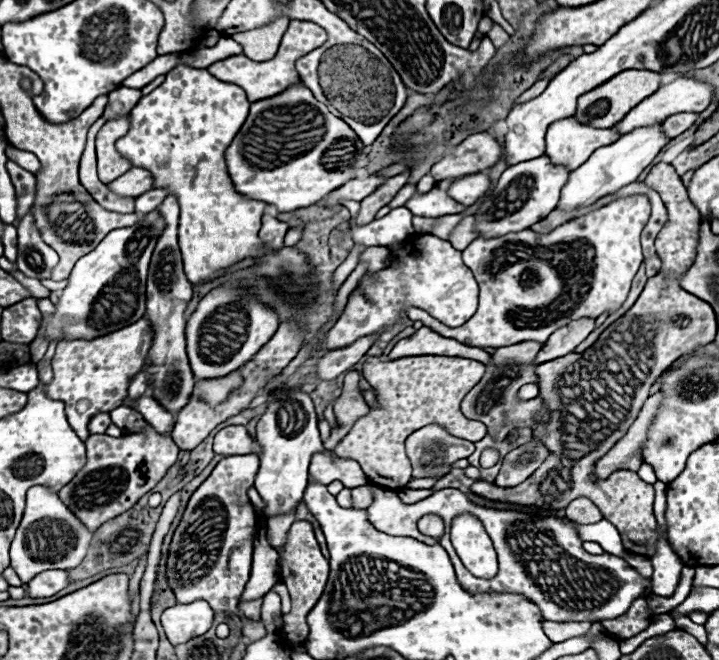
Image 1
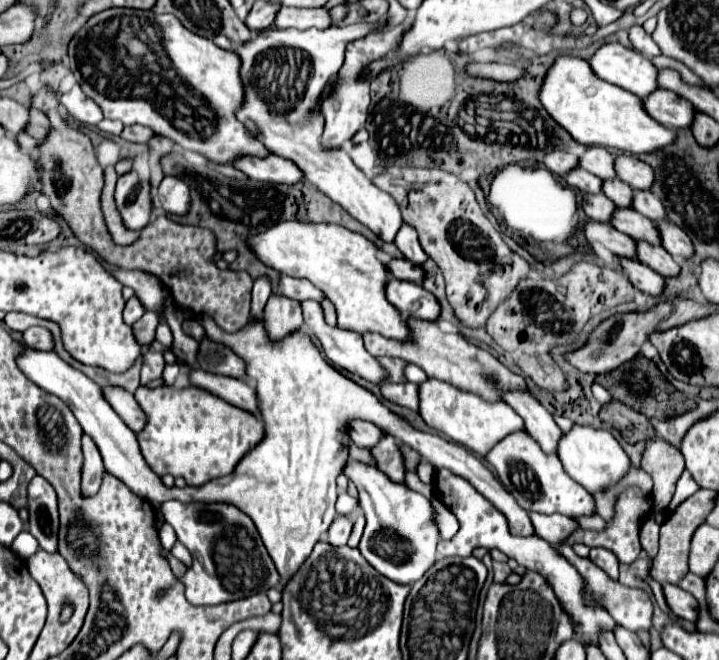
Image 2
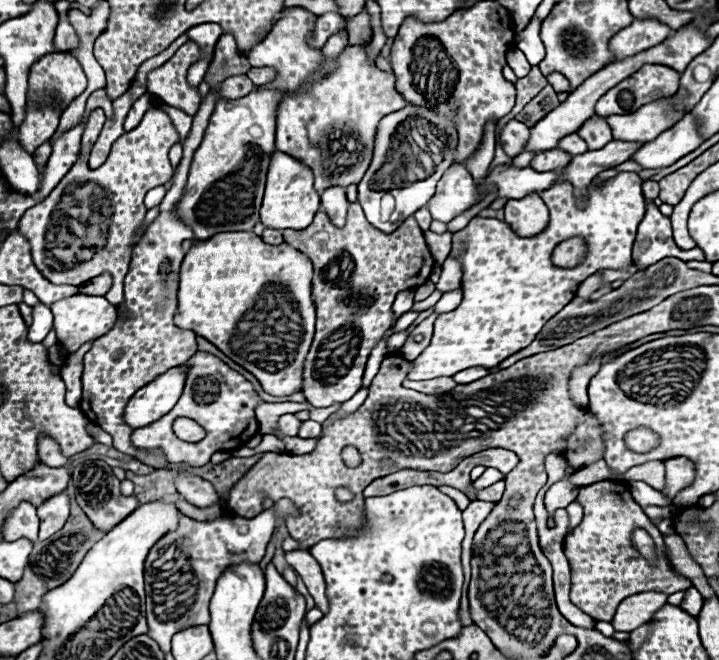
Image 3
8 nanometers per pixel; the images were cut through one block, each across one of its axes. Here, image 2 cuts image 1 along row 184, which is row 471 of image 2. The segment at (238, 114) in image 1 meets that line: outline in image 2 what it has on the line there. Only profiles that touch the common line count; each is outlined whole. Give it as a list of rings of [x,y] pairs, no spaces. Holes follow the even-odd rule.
[[[140,386],[134,396],[148,418],[146,428],[138,434],[138,444],[146,464],[158,476],[164,476],[164,474],[172,474],[174,478],[182,476],[188,486],[202,486],[214,478],[228,476],[230,472],[234,472],[236,464],[264,438],[264,422],[258,416],[252,416],[246,410],[234,408],[232,404],[224,402],[222,398],[198,386],[188,386],[184,390],[178,390],[174,386],[162,386],[152,390],[146,386]]]

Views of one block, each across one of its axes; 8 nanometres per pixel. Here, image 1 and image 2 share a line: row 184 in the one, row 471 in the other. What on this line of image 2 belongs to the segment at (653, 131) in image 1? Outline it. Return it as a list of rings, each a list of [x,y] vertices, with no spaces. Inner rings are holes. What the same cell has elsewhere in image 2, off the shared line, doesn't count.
[[[574,424],[558,440],[558,458],[562,460],[564,472],[572,480],[582,484],[588,492],[618,482],[626,474],[626,468],[630,468],[630,460],[626,452],[620,448],[620,444],[614,440],[614,436],[608,430],[596,430],[592,426],[580,426],[580,424]]]

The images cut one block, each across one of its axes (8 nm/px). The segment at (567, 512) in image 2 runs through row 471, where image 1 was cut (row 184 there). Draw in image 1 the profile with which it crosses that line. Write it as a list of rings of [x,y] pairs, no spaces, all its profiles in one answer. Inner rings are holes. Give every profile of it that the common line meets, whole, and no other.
[[[548,156],[518,162],[506,168],[498,184],[478,202],[478,210],[474,212],[476,234],[482,238],[498,238],[510,232],[528,230],[532,224],[544,220],[556,208],[560,200],[560,190],[566,184],[568,174],[570,170],[550,164]]]

